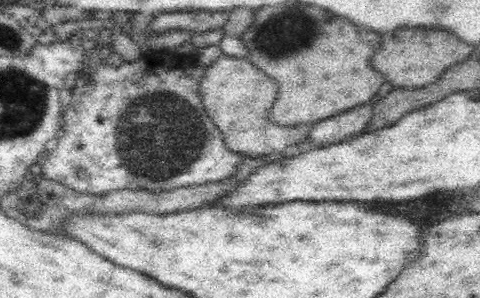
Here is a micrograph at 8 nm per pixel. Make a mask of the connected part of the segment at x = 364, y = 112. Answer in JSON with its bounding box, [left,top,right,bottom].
[308,102,371,140]

